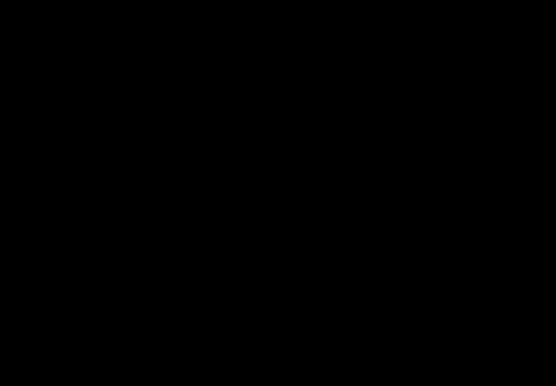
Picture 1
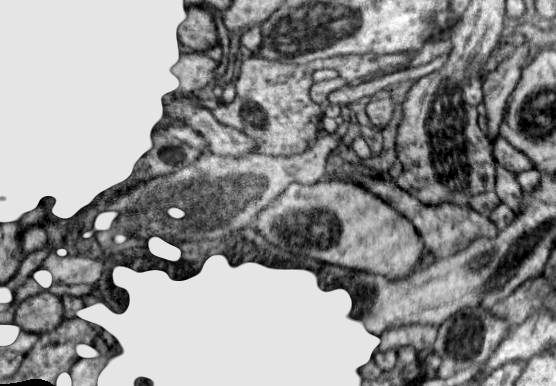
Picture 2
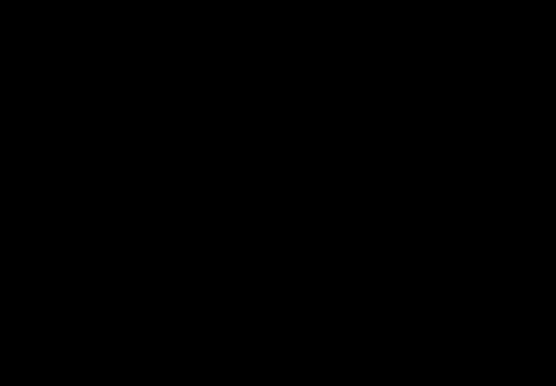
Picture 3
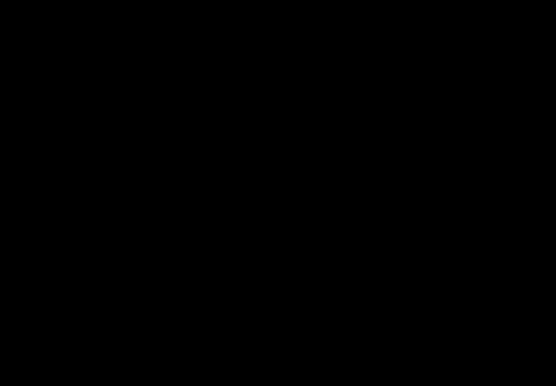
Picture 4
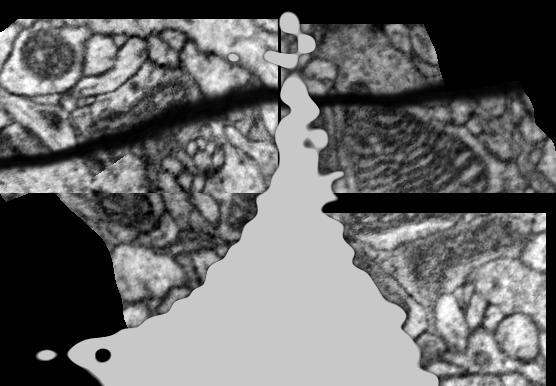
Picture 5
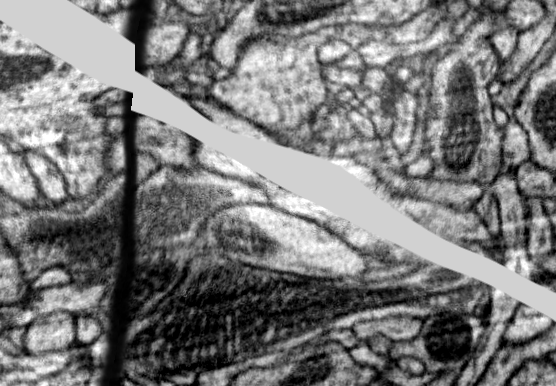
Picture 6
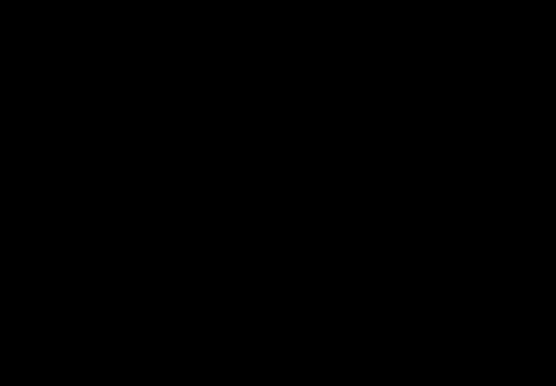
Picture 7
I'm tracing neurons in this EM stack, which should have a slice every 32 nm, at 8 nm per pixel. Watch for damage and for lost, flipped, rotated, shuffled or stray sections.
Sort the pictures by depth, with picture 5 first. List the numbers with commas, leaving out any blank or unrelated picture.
5, 2, 6

